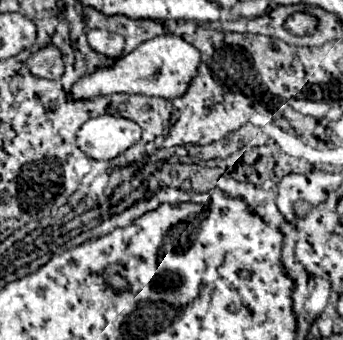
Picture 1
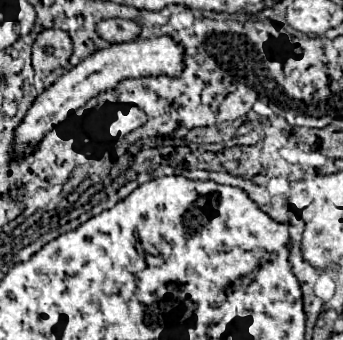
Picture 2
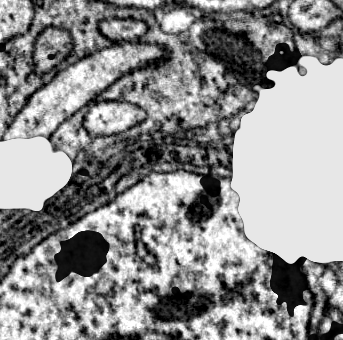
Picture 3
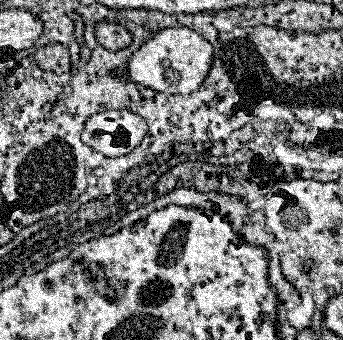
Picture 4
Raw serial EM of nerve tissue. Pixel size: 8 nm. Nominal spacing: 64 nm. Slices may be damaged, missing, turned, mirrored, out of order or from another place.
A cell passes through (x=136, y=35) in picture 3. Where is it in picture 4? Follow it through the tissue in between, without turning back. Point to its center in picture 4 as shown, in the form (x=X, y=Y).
(x=114, y=37)

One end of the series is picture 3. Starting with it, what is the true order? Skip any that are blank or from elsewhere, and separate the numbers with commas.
3, 2, 1, 4

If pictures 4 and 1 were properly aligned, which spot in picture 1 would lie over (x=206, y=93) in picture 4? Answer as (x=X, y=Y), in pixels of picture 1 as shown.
(x=199, y=101)

